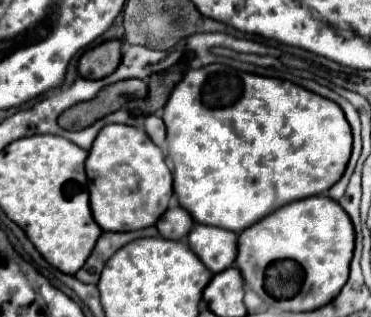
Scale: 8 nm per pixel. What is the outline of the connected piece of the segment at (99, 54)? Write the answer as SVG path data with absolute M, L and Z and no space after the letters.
M107 40L103 44L97 44L89 48L81 60L79 60L79 74L89 80L105 78L119 66L119 60L123 56L121 52L123 40Z

